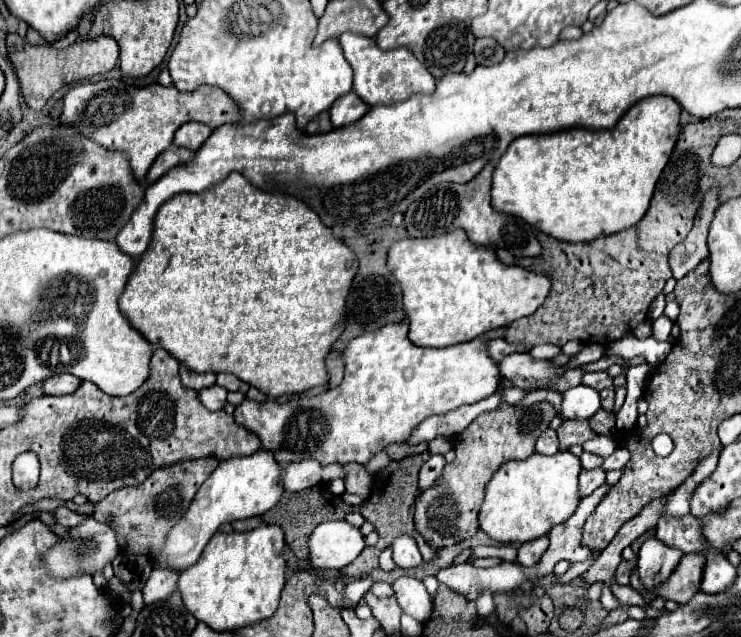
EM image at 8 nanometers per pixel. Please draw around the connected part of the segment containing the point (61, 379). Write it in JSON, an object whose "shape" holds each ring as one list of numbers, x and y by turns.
{"shape":[[54,374,42,382,42,392,48,396,72,394,80,386,80,380,70,374]]}

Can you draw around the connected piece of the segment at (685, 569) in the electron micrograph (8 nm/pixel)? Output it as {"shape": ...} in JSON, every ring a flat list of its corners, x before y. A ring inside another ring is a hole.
{"shape":[[684,554,682,562,678,562,678,570,658,588,656,596,674,602,688,602,698,590,704,572,704,556,700,554]]}

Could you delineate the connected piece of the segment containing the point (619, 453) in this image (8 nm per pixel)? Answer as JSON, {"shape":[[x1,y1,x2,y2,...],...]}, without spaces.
{"shape":[[619,446,610,456,604,459,602,468,607,472,623,468,630,459,630,452,624,446]]}

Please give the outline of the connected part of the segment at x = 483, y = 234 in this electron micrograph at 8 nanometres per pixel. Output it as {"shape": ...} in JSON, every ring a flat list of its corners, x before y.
{"shape":[[488,162,482,168,482,172,474,176,468,184,440,184,438,188,424,194,420,200,414,200,404,214,404,224,408,234,414,238,428,238,450,232,452,228,464,228,470,242,474,244,506,246,516,256,538,256,540,244,536,240,536,230,522,218,492,208,490,204,492,172,494,172,494,164]]}

